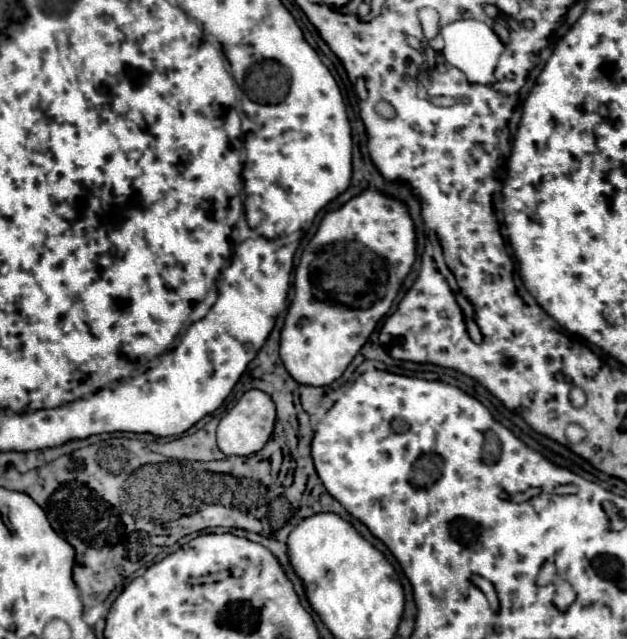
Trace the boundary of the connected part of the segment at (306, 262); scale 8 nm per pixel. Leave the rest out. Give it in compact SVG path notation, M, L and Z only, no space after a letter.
M369 187L359 195L351 197L339 209L329 211L321 219L315 237L305 247L305 253L300 260L295 268L295 299L291 301L285 317L279 353L285 363L285 369L289 371L289 375L293 375L293 379L297 379L297 383L323 387L343 375L347 365L353 361L353 357L359 353L359 349L373 333L379 319L391 309L391 303L397 295L401 281L407 277L411 265L415 263L415 225L409 215L409 209L403 201L387 197L381 191Z

